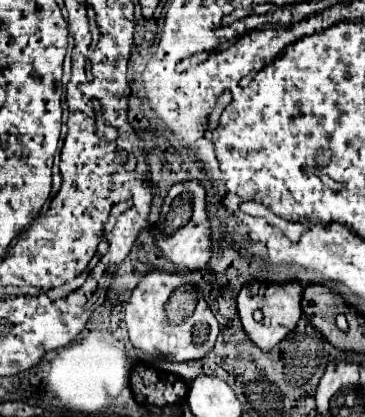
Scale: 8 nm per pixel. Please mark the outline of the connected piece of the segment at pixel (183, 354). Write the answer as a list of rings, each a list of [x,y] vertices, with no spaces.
[[[154,270],[142,278],[142,282],[134,288],[132,298],[126,306],[126,326],[128,326],[130,342],[134,344],[134,348],[150,356],[162,356],[170,362],[200,360],[214,348],[218,336],[218,322],[210,312],[208,304],[204,300],[198,300],[192,316],[188,316],[182,324],[170,324],[164,312],[164,304],[170,300],[176,288],[178,288],[176,274],[164,274]]]

